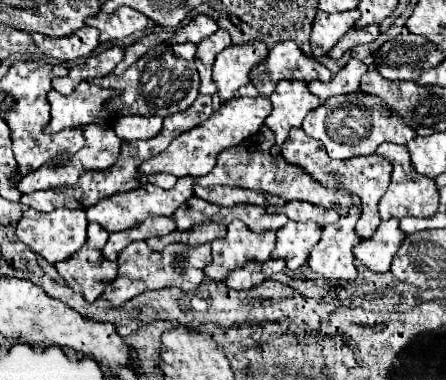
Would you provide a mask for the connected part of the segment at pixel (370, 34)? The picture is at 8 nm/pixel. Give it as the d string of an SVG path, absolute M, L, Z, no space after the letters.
M369 24L369 26L365 26L365 28L351 28L331 50L329 50L329 58L331 60L339 60L347 50L351 50L353 46L357 46L357 44L367 44L367 42L373 42L373 40L377 40L377 36L379 36L379 26L377 24Z

